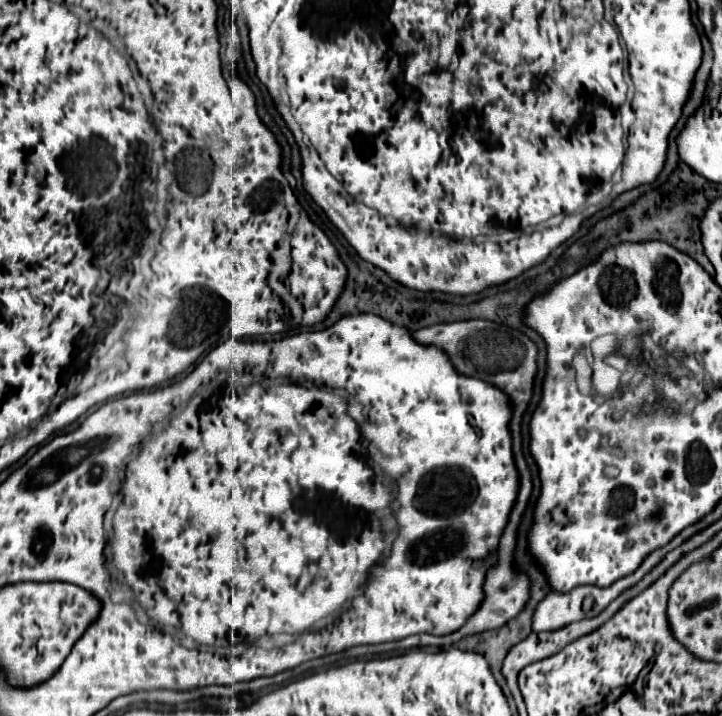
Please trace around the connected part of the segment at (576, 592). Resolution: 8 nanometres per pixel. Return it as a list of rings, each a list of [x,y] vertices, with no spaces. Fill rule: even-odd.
[[[664,545],[662,549],[656,549],[652,555],[648,555],[640,569],[636,569],[636,573],[612,583],[608,589],[600,589],[600,587],[594,587],[594,585],[580,585],[576,589],[572,589],[572,593],[564,593],[564,595],[558,595],[558,593],[548,593],[534,609],[534,615],[532,615],[532,631],[534,633],[540,633],[540,631],[556,631],[556,629],[562,629],[564,625],[570,625],[574,621],[582,621],[582,619],[592,619],[596,617],[598,613],[602,613],[620,593],[624,593],[626,589],[630,589],[632,585],[636,585],[646,573],[650,573],[650,569],[654,569],[664,557],[666,553],[672,551],[672,545]]]

